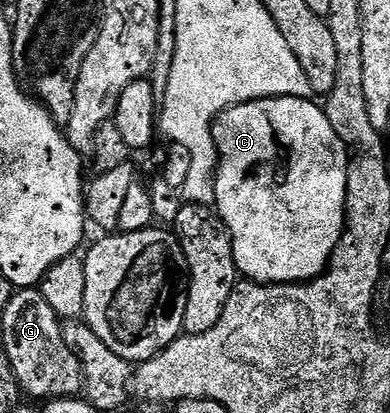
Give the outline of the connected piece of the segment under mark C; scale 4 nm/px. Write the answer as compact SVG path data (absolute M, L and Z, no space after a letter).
M266 97L260 101L250 101L244 105L234 105L215 119L211 135L215 139L215 150L219 153L219 168L215 174L214 208L223 219L224 226L231 235L235 266L248 281L262 281L269 285L290 285L304 281L314 281L323 274L339 240L343 226L347 224L347 162L349 154L341 143L333 123L329 123L327 110L322 104L314 105L314 100L306 97Z

